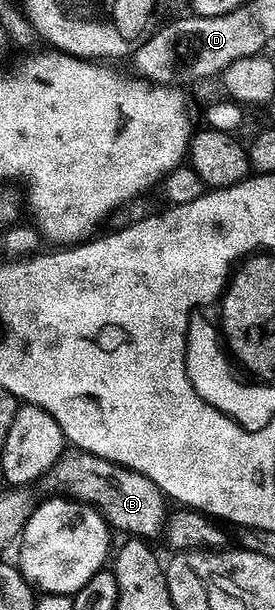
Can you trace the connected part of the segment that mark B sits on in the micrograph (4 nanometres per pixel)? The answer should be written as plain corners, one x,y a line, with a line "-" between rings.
79,449
63,453
54,463
52,476
54,486
58,489
55,491
73,501
82,502
85,506
94,507
106,521
106,525
115,531
127,530
127,535
143,540
161,533
168,513
168,502
162,490
156,488
156,484
152,484
148,476

